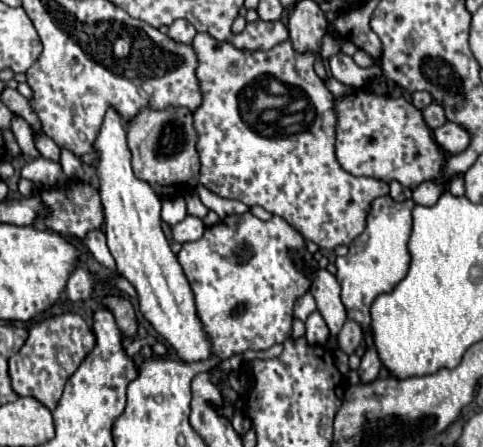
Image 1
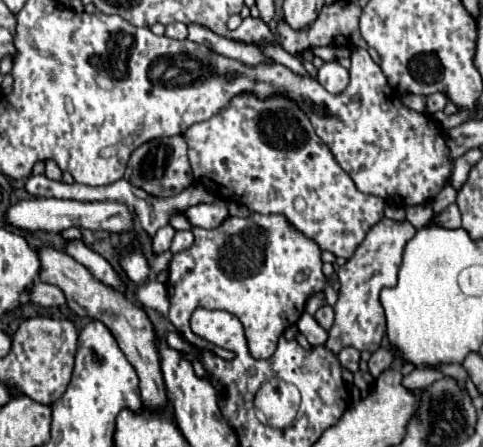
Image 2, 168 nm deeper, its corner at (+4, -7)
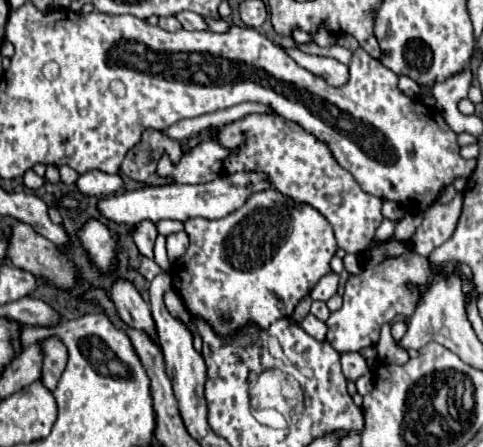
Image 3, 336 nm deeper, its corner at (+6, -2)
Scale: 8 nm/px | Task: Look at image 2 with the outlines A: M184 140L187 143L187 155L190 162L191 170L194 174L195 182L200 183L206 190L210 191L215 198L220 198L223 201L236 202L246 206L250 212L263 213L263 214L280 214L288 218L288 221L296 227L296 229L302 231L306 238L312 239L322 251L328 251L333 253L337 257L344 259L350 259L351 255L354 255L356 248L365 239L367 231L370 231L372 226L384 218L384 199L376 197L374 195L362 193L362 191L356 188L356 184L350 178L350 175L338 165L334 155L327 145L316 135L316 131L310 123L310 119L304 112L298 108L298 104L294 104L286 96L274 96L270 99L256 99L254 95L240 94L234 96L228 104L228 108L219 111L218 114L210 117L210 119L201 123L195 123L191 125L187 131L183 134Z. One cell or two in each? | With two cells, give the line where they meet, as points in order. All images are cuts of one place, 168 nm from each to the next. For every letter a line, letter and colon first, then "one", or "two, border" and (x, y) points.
A: one

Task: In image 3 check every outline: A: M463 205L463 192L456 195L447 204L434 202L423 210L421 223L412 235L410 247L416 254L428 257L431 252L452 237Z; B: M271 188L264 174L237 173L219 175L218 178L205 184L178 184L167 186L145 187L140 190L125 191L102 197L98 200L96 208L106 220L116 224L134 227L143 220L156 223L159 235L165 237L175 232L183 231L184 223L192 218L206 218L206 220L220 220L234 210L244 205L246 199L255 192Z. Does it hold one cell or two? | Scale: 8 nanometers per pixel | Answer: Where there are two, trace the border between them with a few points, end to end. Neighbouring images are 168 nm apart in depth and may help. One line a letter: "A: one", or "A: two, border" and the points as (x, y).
A: one
B: two, border (156, 223), (160, 219), (165, 218), (178, 219), (183, 223)

